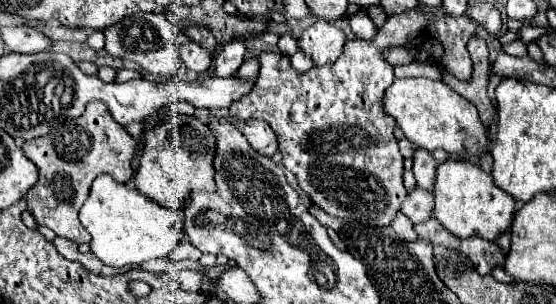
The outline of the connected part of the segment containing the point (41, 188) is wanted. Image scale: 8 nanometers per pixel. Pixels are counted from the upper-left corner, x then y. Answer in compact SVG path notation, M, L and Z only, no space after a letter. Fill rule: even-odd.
M102 101L88 103L86 111L54 127L50 133L24 141L24 155L38 167L38 181L28 189L28 211L36 217L38 225L46 225L56 235L74 243L88 243L88 233L78 221L78 209L88 197L88 189L98 173L110 173L118 181L132 179L130 161L138 149L138 139L120 125Z

